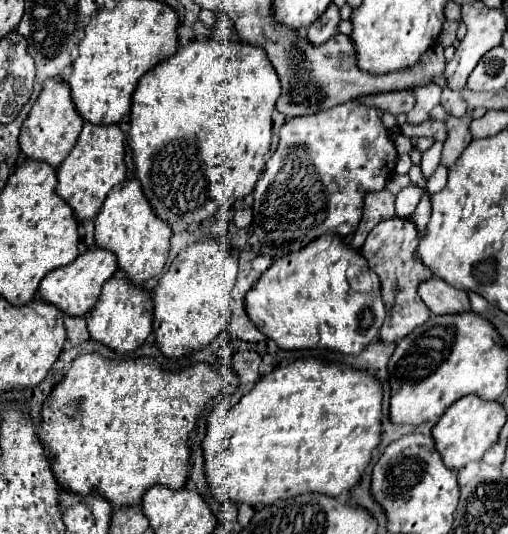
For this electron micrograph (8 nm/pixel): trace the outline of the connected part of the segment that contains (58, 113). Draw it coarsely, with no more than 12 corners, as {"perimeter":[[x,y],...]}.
{"perimeter":[[60,77],[44,81],[20,129],[26,157],[58,167],[84,119]]}

